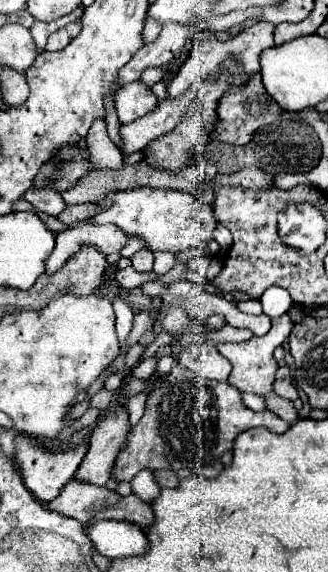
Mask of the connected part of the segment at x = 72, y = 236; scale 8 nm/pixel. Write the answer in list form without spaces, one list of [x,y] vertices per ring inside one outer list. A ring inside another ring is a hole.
[[[77,225],[67,231],[61,231],[55,239],[55,249],[45,259],[45,273],[53,275],[59,271],[75,253],[79,253],[83,247],[93,245],[103,255],[117,253],[127,243],[127,237],[113,229],[111,225]]]

